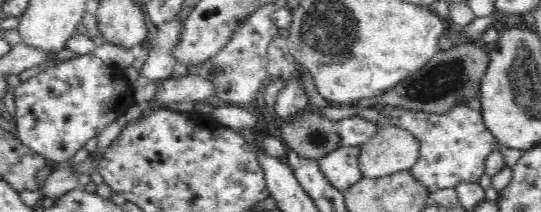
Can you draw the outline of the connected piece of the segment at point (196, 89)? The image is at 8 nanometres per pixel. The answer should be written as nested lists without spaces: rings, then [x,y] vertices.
[[[190,74],[184,77],[172,77],[168,80],[160,80],[156,83],[157,92],[150,101],[150,109],[144,109],[140,120],[145,120],[154,115],[154,111],[168,111],[171,104],[182,102],[200,104],[209,102],[214,96],[213,83],[200,76]]]

